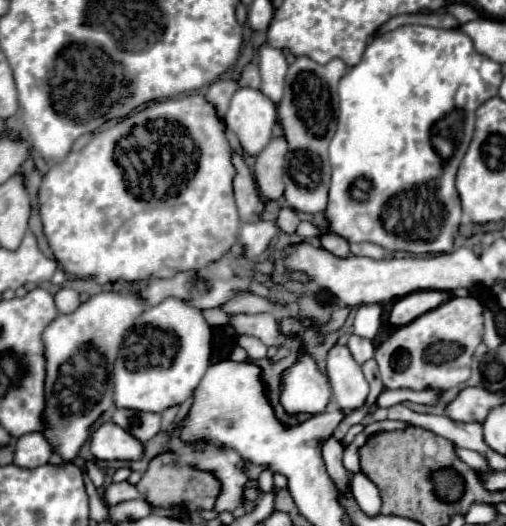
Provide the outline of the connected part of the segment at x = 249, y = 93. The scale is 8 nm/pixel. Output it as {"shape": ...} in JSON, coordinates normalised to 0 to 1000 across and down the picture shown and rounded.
{"shape":[[[476,167],[460,179],[445,228],[492,297],[508,297],[532,266],[559,255],[547,240],[545,200],[500,167]]]}

